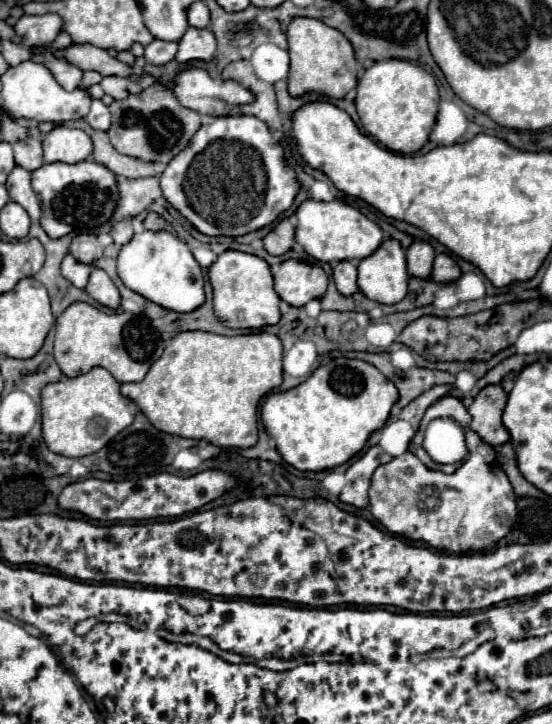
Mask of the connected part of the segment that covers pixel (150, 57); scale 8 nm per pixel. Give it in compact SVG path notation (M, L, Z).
M154 39L150 45L146 45L144 59L146 59L146 63L152 63L152 65L166 65L168 61L174 59L176 51L178 51L176 43Z

